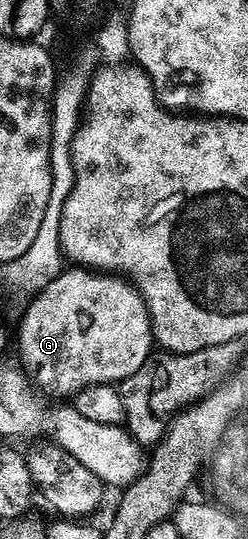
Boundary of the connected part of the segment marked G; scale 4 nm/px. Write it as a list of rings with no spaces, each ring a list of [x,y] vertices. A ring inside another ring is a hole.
[[[85,267],[67,268],[56,279],[52,279],[52,283],[48,283],[48,287],[44,287],[44,291],[37,293],[33,301],[30,302],[30,306],[26,309],[26,314],[21,321],[17,322],[16,329],[18,329],[18,353],[22,356],[21,368],[25,370],[29,380],[35,386],[38,384],[44,392],[51,393],[54,397],[70,399],[73,398],[75,393],[80,392],[81,389],[87,389],[89,385],[114,385],[115,383],[120,383],[128,375],[140,371],[140,367],[152,353],[152,348],[150,349],[152,338],[150,335],[149,317],[146,305],[141,301],[141,297],[121,278],[105,275],[100,271],[91,271]]]

